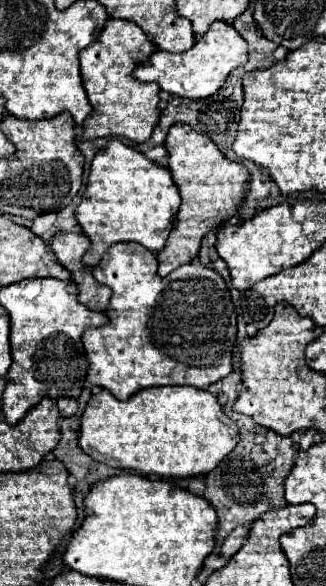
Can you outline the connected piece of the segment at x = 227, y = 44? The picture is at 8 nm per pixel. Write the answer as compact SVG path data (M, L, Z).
M217 20L209 26L207 34L193 44L191 50L183 54L157 50L145 62L141 62L141 66L137 66L133 76L143 82L155 82L159 84L161 90L169 94L199 100L215 94L223 86L231 70L235 70L237 66L243 66L245 62L247 62L247 42L239 36L239 32L231 24Z

